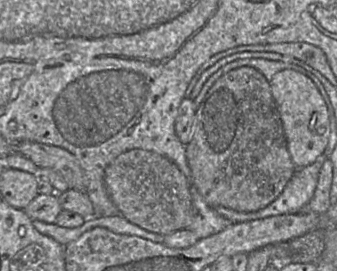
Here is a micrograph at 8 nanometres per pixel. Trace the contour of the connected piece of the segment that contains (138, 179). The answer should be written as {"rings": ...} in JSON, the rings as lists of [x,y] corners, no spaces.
{"rings":[[[140,148],[117,156],[104,172],[107,193],[129,222],[163,236],[187,228],[193,218],[193,200],[185,175],[171,160]]]}

